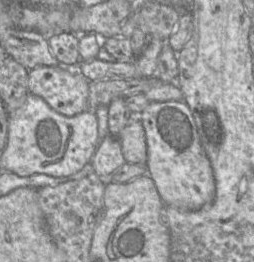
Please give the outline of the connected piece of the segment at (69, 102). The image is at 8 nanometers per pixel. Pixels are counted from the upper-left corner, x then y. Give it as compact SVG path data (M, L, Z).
M40 66L29 70L29 92L44 99L56 112L74 116L87 111L89 80L82 73L70 73L62 66Z

